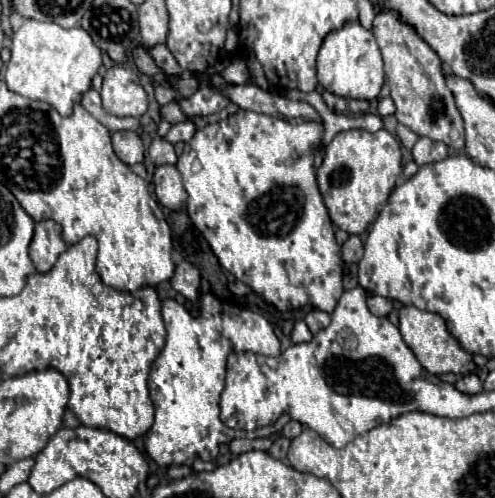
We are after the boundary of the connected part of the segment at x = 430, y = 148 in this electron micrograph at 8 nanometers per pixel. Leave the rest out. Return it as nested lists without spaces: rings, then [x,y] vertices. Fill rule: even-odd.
[[[420,137],[416,141],[416,145],[412,147],[412,157],[414,157],[416,165],[442,161],[444,157],[448,157],[448,147],[444,143],[440,143],[440,141],[432,141],[428,137]]]

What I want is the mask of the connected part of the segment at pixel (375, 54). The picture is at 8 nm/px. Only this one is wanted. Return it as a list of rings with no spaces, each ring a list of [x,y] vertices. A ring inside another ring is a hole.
[[[346,23],[342,29],[328,33],[318,53],[316,69],[318,69],[318,83],[326,91],[346,99],[366,99],[366,101],[376,99],[386,81],[378,43],[374,35],[360,23]]]

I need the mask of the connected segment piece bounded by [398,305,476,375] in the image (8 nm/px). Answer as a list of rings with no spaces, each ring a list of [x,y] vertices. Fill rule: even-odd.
[[[414,305],[400,309],[400,333],[406,341],[406,345],[414,351],[416,359],[422,363],[422,367],[432,375],[442,373],[456,373],[456,375],[468,375],[476,371],[476,363],[472,361],[472,355],[460,347],[460,343],[450,335],[444,317],[430,311],[420,311]]]

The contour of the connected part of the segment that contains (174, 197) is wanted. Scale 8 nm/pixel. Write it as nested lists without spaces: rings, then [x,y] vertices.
[[[158,165],[154,173],[154,187],[156,187],[156,197],[158,201],[170,209],[178,211],[184,207],[188,193],[184,193],[182,177],[174,165]]]

